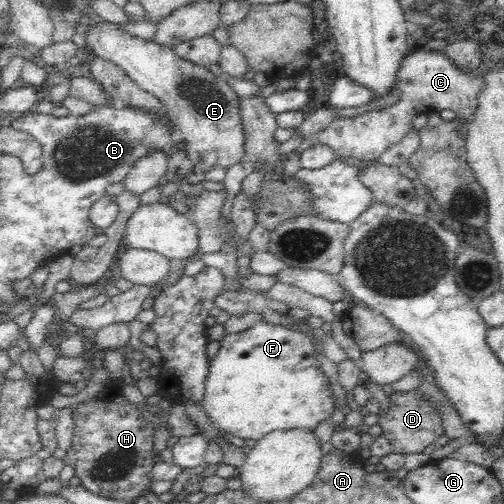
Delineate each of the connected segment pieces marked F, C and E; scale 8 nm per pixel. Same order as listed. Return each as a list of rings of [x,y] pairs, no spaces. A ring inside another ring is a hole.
[[[258,320],[251,328],[232,336],[223,336],[217,355],[208,366],[206,392],[201,405],[208,418],[226,434],[238,436],[242,440],[262,440],[268,432],[274,430],[292,430],[299,428],[314,432],[318,424],[332,418],[336,412],[336,398],[328,378],[320,369],[313,343],[305,332],[299,332],[294,323],[291,327],[278,325],[275,321]]]
[[[419,46],[405,55],[398,67],[395,80],[395,93],[399,93],[400,100],[395,105],[382,109],[362,113],[352,118],[336,118],[328,128],[322,132],[306,136],[296,150],[306,150],[316,143],[324,143],[336,156],[356,158],[362,162],[379,159],[392,144],[398,144],[413,128],[412,120],[418,114],[431,111],[452,110],[456,112],[459,122],[468,124],[476,112],[479,90],[483,85],[483,66],[478,70],[464,72],[457,67],[443,51],[424,51]]]
[[[106,21],[102,24],[96,24],[95,22],[92,22],[92,24],[88,26],[89,31],[87,32],[87,41],[85,44],[87,55],[81,68],[90,78],[92,78],[92,80],[96,81],[102,86],[109,99],[120,98],[124,106],[145,108],[145,110],[149,110],[151,114],[165,118],[165,120],[169,122],[169,126],[174,125],[174,128],[172,128],[172,134],[177,135],[179,139],[184,141],[184,150],[186,150],[186,156],[188,157],[188,160],[190,160],[190,164],[192,164],[196,170],[206,173],[212,170],[212,168],[218,167],[224,169],[224,171],[227,171],[228,168],[232,168],[232,166],[236,166],[236,164],[240,164],[240,162],[245,160],[244,131],[240,120],[240,97],[238,97],[232,87],[228,85],[225,77],[215,76],[209,68],[201,67],[192,62],[188,62],[187,60],[180,58],[173,50],[168,50],[167,48],[160,46],[157,42],[152,42],[151,39],[146,40],[141,37],[133,37],[129,35],[126,31],[122,30],[122,25],[120,24],[114,24],[113,22]]]

